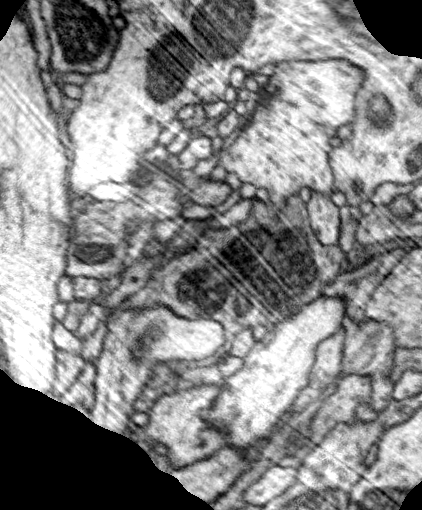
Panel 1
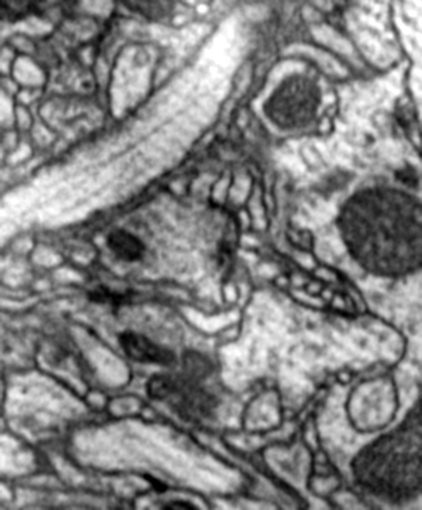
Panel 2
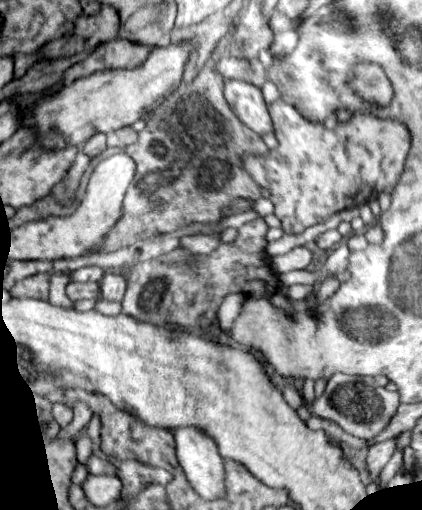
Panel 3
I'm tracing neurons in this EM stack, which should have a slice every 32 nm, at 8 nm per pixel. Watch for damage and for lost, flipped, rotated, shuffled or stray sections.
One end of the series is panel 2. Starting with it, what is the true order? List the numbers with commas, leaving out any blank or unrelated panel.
2, 3, 1

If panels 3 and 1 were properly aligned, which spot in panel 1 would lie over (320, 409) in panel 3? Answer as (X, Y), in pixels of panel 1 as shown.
(58, 66)

